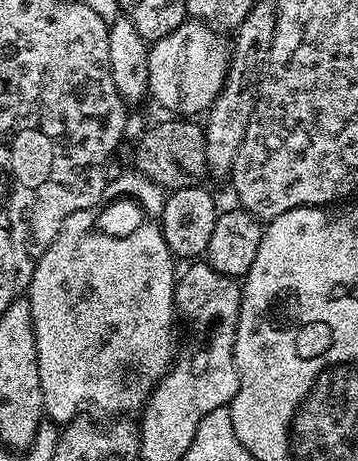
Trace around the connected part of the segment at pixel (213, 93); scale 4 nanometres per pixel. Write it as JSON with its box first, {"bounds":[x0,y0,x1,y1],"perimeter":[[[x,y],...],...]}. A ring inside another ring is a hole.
{"bounds":[149,20,230,116],"perimeter":[[[187,20],[168,36],[149,47],[149,97],[155,98],[174,116],[198,116],[209,110],[216,100],[230,66],[230,50],[211,27],[197,20]],[[198,114],[198,115],[194,115]]]}

